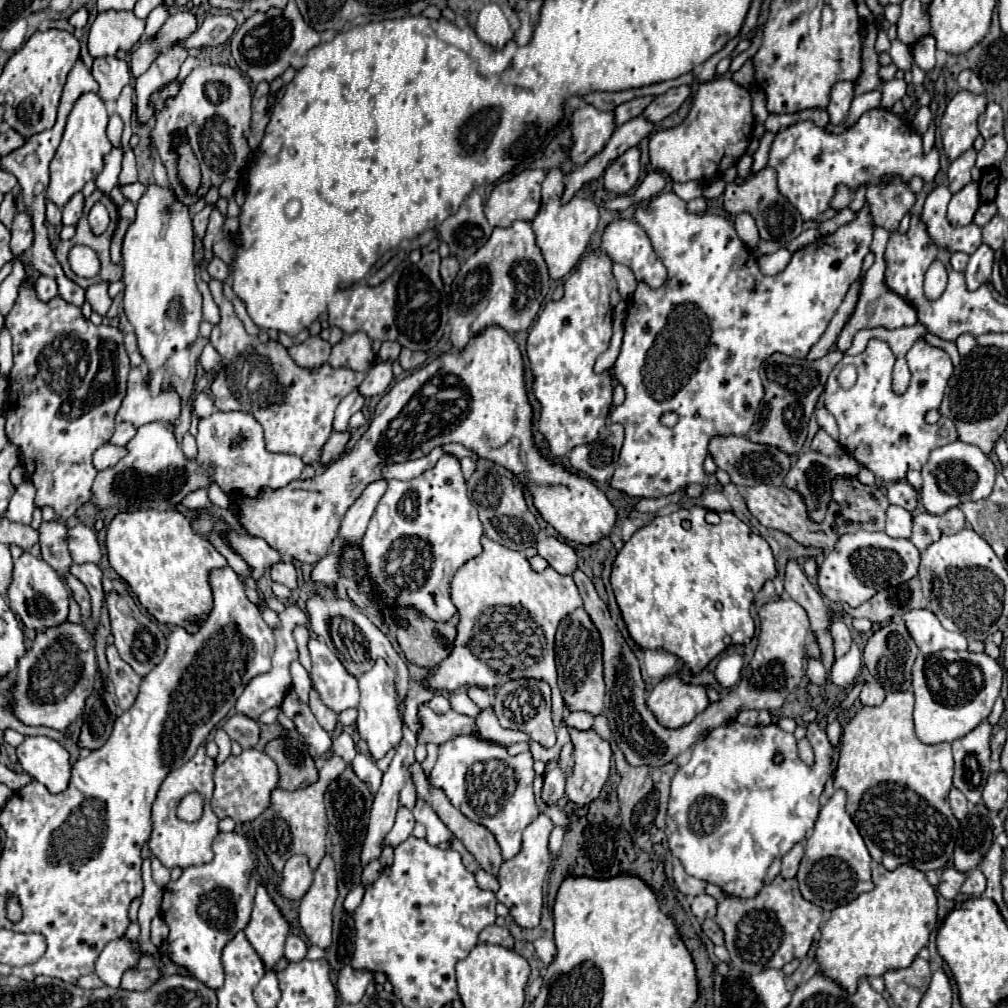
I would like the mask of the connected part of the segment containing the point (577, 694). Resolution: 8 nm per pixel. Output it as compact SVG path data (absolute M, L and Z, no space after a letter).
M577 608L561 620L555 638L555 662L559 672L559 690L565 700L565 708L569 712L583 710L593 716L603 714L603 646L595 624L583 608Z

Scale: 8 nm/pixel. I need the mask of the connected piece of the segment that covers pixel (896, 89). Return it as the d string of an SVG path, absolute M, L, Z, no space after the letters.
M895 78L893 79L893 82L887 82L887 84L883 84L881 88L881 107L891 110L893 105L903 98L903 96L906 94L906 91L907 85L904 79Z

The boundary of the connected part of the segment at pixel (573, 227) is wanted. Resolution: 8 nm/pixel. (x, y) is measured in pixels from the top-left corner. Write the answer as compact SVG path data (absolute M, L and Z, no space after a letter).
M561 168L549 170L549 174L543 182L541 210L539 210L537 218L531 222L535 236L537 236L537 244L545 256L545 262L549 266L549 274L553 280L559 280L565 274L569 274L571 268L579 262L579 258L585 252L589 238L595 232L597 222L599 222L599 208L591 198L575 196L567 204L563 204L561 202L563 190L565 190L565 174L561 172Z

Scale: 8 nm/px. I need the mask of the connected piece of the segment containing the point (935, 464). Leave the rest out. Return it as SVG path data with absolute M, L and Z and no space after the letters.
M953 442L943 448L931 452L929 462L921 470L923 474L923 488L921 488L921 502L927 512L943 514L953 506L959 506L967 500L981 500L993 492L995 484L995 464L985 456L977 446L965 442Z

